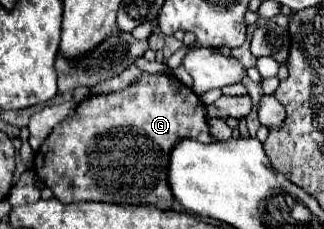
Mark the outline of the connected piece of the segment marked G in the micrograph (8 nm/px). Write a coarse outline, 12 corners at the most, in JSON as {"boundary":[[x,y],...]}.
{"boundary":[[172,75],[92,95],[34,157],[62,203],[172,207],[180,137],[214,141]]}

